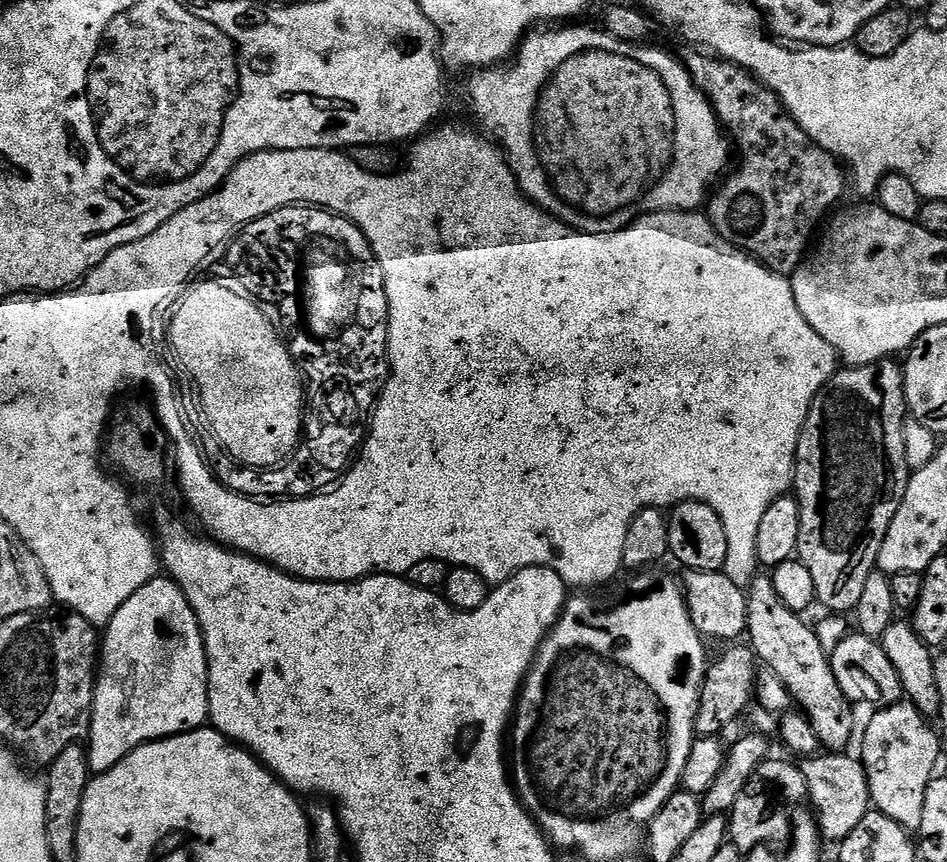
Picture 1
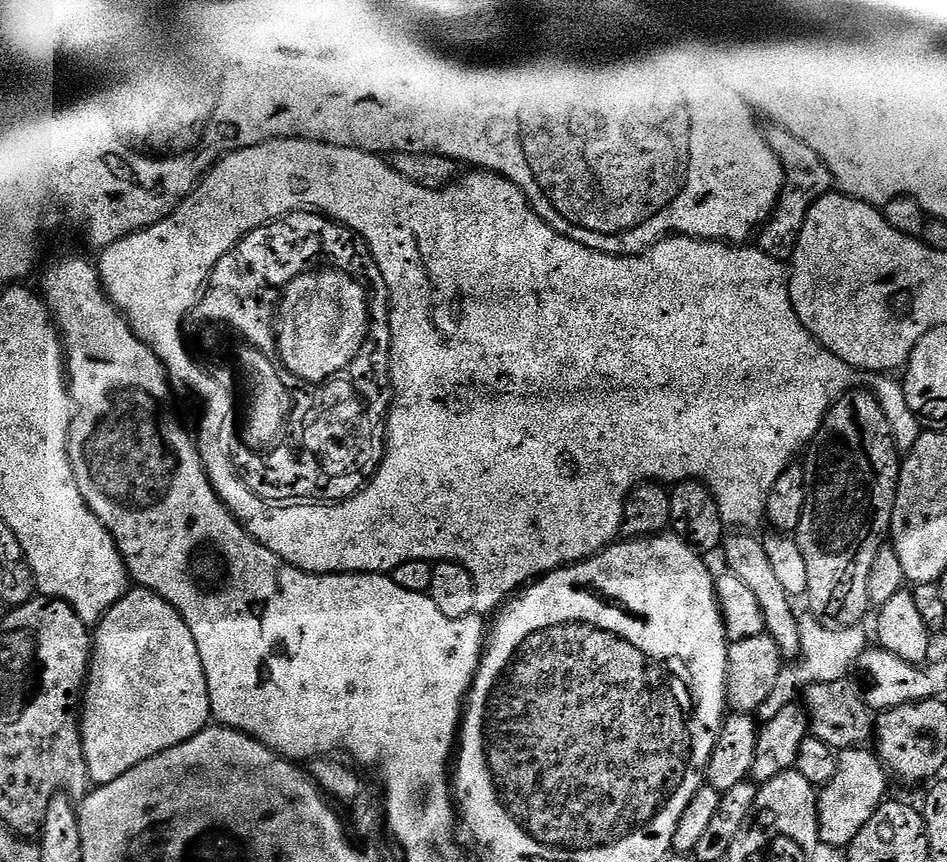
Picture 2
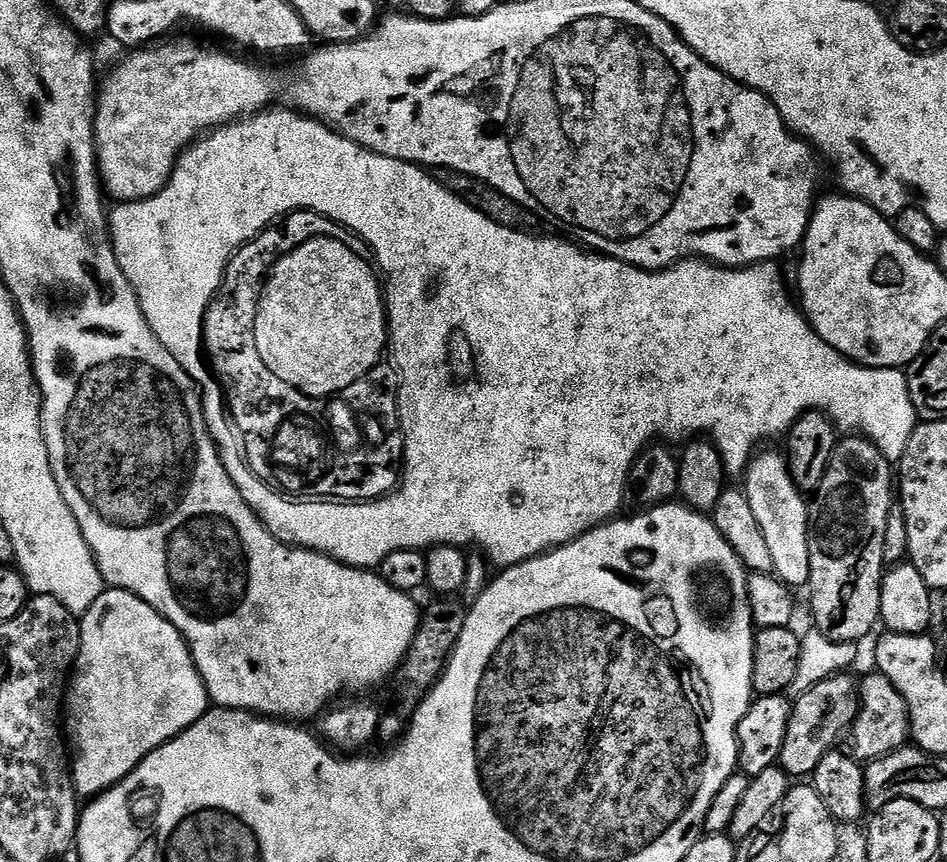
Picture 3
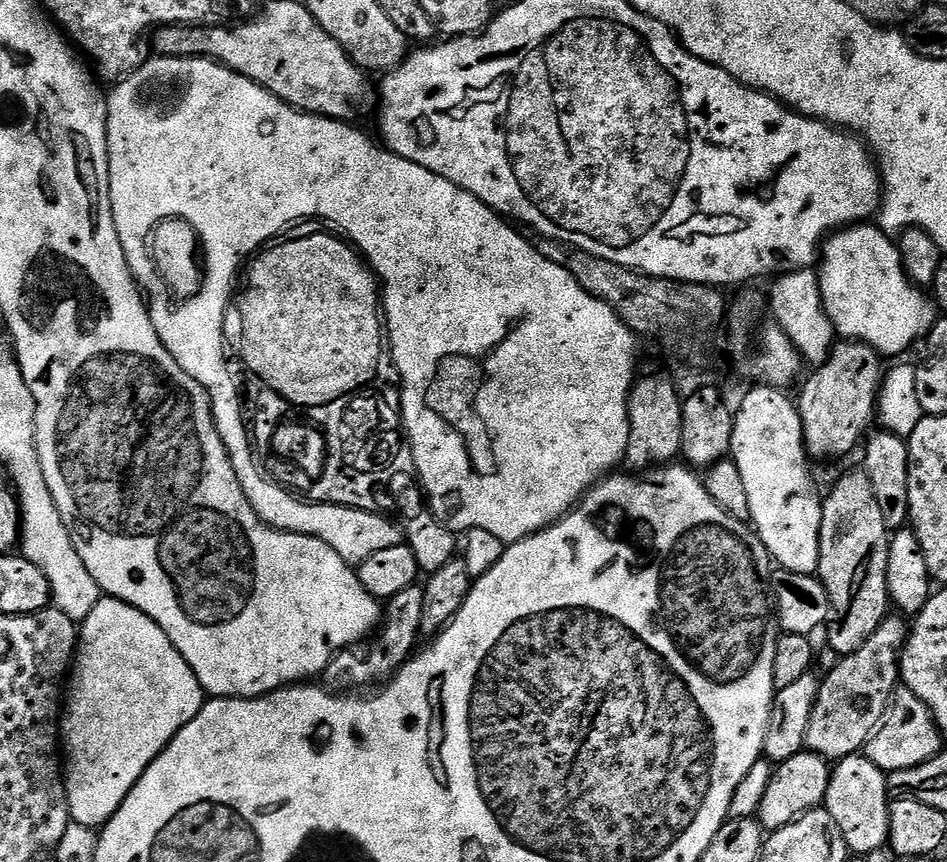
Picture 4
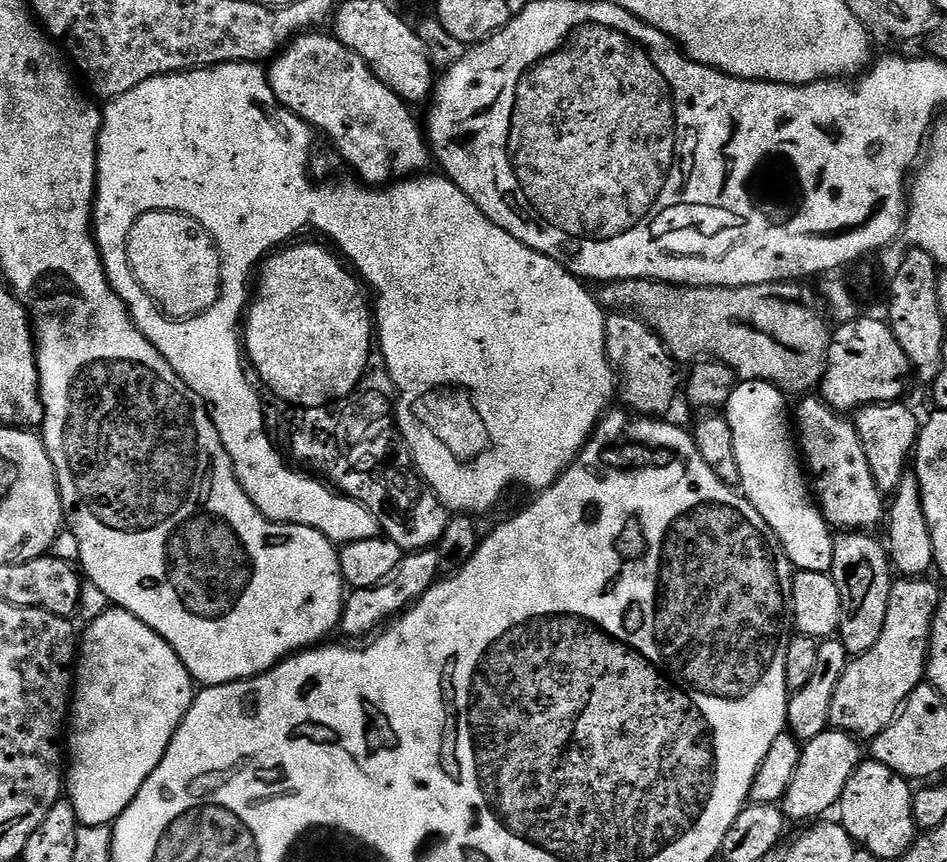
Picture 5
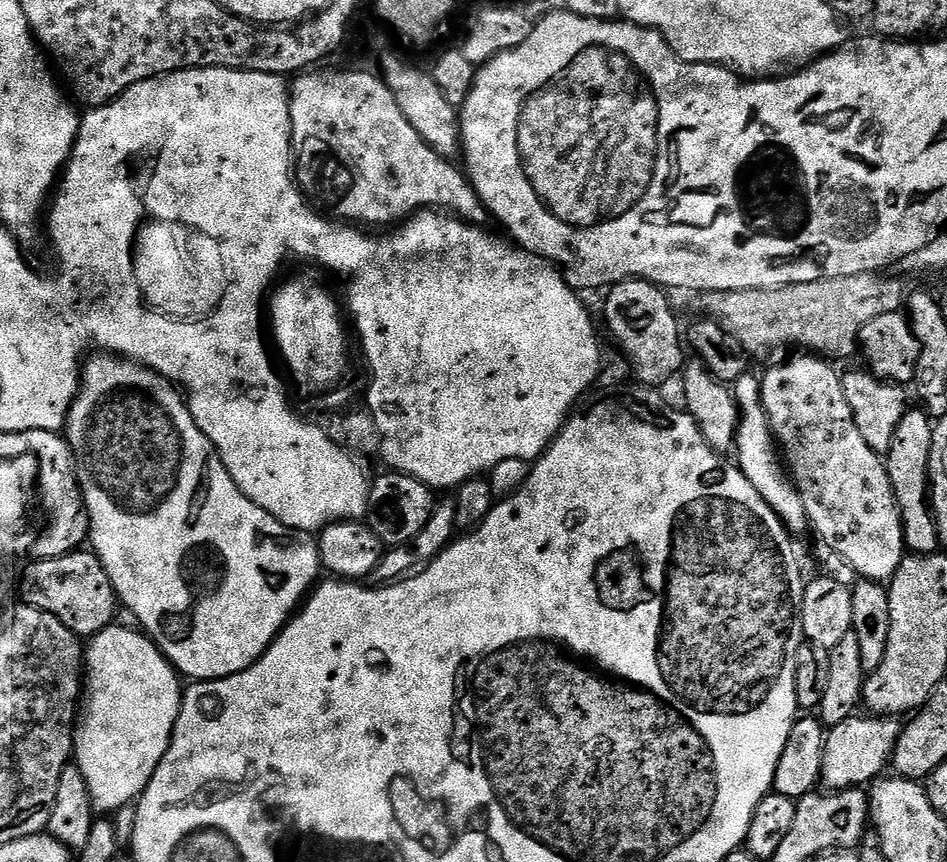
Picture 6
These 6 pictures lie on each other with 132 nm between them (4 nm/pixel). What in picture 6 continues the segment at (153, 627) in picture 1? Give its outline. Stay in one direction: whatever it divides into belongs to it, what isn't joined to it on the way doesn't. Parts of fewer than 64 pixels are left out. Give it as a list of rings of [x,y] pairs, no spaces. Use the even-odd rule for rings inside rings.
[[[103,628],[86,644],[86,703],[76,721],[72,747],[74,763],[82,770],[82,778],[86,778],[93,809],[100,814],[114,814],[143,793],[170,746],[180,713],[181,677],[155,643],[143,631],[133,628]]]

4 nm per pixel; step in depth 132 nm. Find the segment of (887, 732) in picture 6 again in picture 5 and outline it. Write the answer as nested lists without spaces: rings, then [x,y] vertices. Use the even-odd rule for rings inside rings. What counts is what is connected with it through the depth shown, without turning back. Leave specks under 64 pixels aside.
[[[829,730],[818,734],[818,738],[807,741],[801,747],[798,770],[794,772],[794,782],[790,790],[786,790],[782,801],[782,811],[789,821],[808,820],[816,822],[828,811],[835,809],[842,798],[842,790],[846,790],[846,782],[862,763],[860,756],[861,741],[848,732]]]

